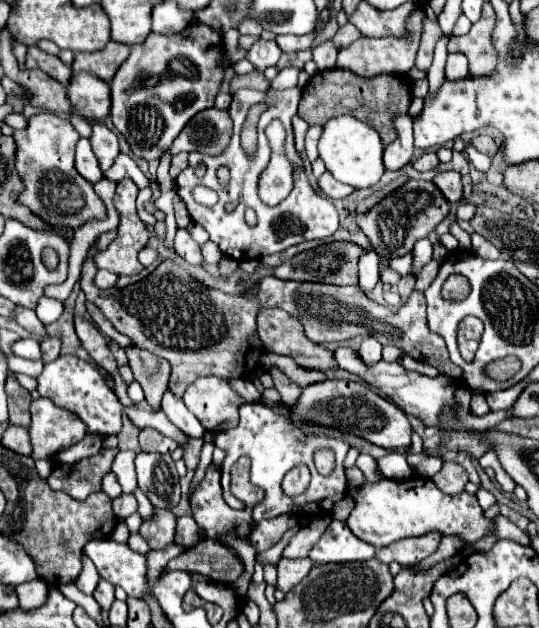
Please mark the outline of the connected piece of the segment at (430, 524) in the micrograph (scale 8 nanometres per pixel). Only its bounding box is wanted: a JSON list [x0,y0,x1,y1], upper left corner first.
[347,476,493,552]

